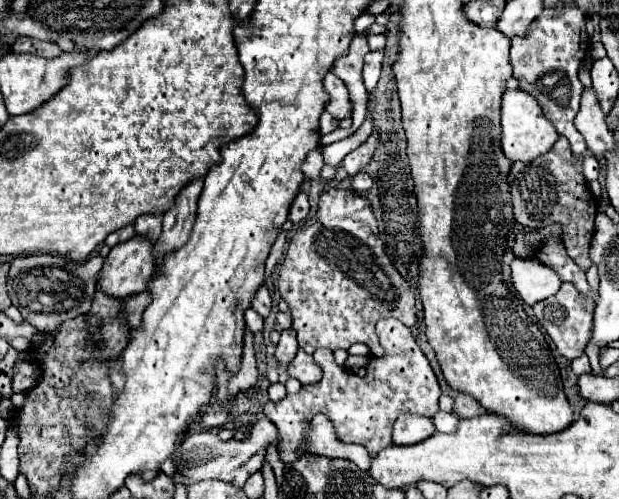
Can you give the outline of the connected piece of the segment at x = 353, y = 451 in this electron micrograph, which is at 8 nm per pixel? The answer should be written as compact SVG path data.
M316 415L304 431L304 445L316 455L330 458L344 458L354 462L363 471L369 471L370 459L367 449L358 444L345 444L337 441L334 426L328 417Z

